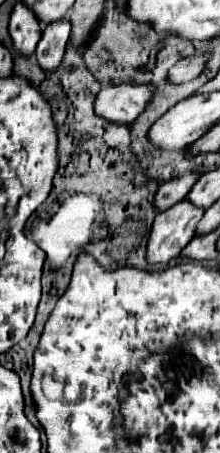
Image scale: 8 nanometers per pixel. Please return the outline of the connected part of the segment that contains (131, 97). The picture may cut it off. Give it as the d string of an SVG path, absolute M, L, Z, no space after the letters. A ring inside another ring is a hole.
M113 85L101 87L95 95L95 115L113 121L113 123L129 123L129 119L137 119L141 107L145 107L145 99L153 95L151 85Z

